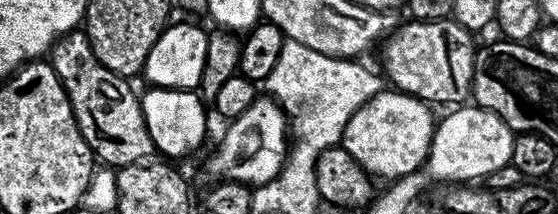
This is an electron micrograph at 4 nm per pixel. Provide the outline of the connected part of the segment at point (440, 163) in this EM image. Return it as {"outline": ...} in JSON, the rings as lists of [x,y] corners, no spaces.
{"outline":[[[471,104],[453,109],[433,131],[431,150],[426,161],[426,173],[434,180],[444,180],[448,184],[474,182],[485,179],[511,163],[512,141],[510,126],[499,114],[496,115]]]}

